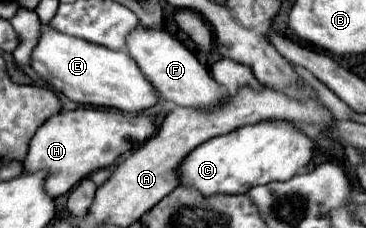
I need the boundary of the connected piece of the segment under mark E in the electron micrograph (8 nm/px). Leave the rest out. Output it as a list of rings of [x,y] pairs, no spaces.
[[[50,27],[42,29],[40,41],[32,53],[32,69],[40,73],[56,91],[80,105],[114,107],[126,113],[140,113],[160,101],[158,91],[140,73],[136,61],[126,51],[114,51],[78,37],[68,37]]]

